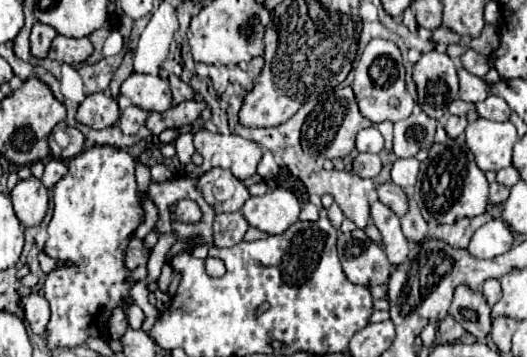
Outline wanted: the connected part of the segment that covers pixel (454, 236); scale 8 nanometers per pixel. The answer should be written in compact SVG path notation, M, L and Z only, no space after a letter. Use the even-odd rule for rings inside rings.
M483 213L483 215L475 217L475 219L459 219L453 225L439 225L433 231L433 237L447 243L447 245L451 245L451 247L455 247L455 249L467 249L473 233L481 225L485 225L489 219L491 219L491 215Z

